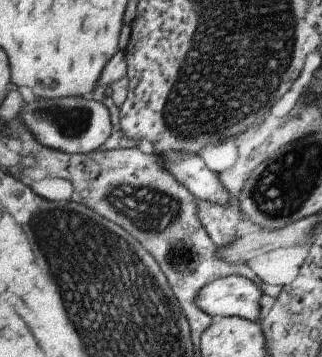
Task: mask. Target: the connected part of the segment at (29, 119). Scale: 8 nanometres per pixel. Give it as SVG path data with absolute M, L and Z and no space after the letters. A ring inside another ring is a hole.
M91 96L35 98L24 103L24 111L19 110L18 118L24 121L25 127L38 142L66 154L86 154L99 149L112 130L109 110ZM37 103L46 105L38 111Z

